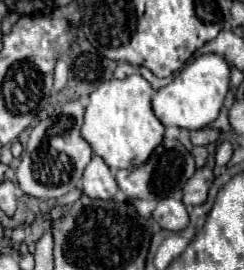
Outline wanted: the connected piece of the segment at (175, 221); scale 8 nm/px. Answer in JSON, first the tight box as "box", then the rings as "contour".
{"box":[153,198,189,232],"contour":[[[163,198],[155,212],[153,212],[153,220],[165,228],[165,230],[173,230],[173,232],[179,232],[183,228],[187,228],[189,224],[189,214],[187,214],[187,208],[181,200],[175,200],[175,198]]]}

